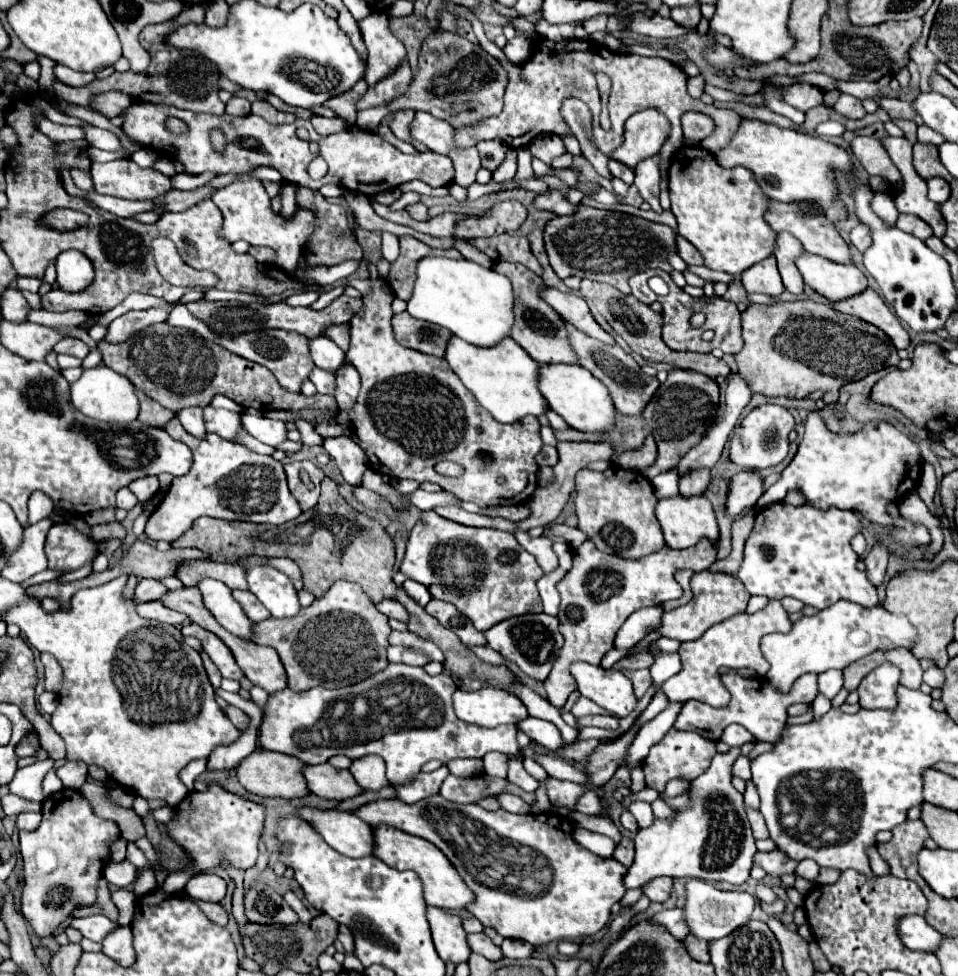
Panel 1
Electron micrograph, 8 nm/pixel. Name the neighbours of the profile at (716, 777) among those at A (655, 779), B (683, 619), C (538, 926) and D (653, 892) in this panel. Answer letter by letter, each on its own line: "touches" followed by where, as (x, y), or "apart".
A: touches (702, 773)
B: apart
C: touches (623, 880)
D: touches (656, 877)

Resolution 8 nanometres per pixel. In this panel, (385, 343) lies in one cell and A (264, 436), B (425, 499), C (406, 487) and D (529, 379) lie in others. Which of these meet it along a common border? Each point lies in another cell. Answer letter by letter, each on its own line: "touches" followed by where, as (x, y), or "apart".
A: touches (276, 419)
B: touches (453, 494)
C: touches (407, 478)
D: touches (479, 402)

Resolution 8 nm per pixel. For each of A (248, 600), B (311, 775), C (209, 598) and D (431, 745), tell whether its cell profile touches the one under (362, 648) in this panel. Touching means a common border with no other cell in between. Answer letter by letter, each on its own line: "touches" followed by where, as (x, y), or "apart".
A: touches (261, 620)
B: apart
C: touches (251, 631)
D: touches (337, 687)

